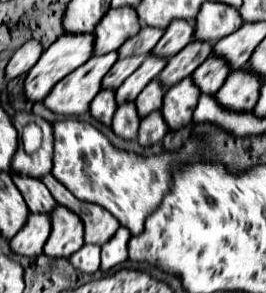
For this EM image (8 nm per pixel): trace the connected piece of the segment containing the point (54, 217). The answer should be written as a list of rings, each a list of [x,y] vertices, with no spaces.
[[[57,205],[51,211],[51,235],[43,253],[49,257],[69,257],[83,245],[83,223],[71,209]]]

